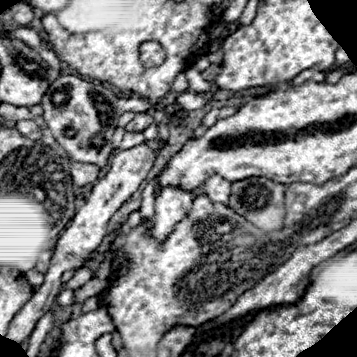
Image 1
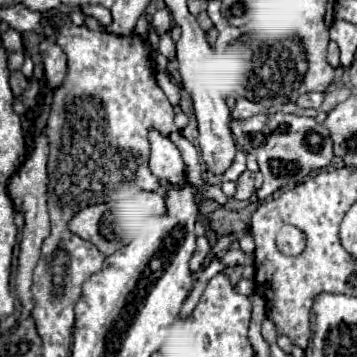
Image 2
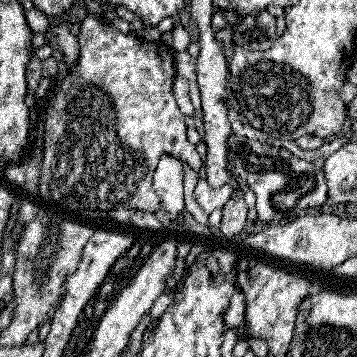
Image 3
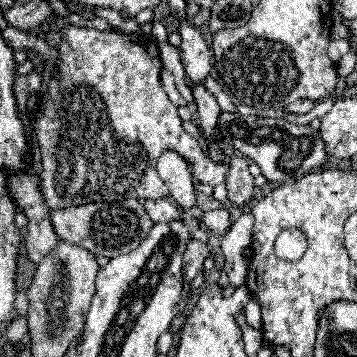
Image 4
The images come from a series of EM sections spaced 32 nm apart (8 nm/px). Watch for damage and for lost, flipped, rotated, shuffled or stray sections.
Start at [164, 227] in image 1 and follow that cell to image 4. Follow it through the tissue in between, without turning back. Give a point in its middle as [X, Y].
[172, 169]

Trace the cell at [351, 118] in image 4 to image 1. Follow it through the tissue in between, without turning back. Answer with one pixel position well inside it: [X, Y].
[24, 77]

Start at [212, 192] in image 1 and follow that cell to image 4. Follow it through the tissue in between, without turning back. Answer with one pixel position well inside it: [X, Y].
[162, 211]

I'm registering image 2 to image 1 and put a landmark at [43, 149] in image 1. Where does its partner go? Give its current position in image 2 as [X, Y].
[289, 95]

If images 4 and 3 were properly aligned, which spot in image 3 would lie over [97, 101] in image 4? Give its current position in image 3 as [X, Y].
[107, 100]

